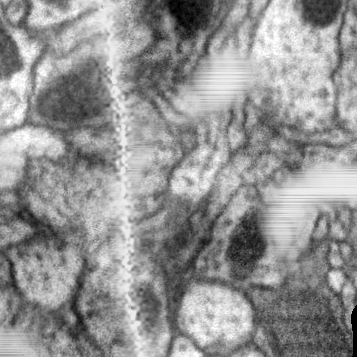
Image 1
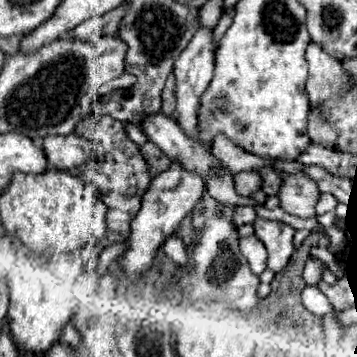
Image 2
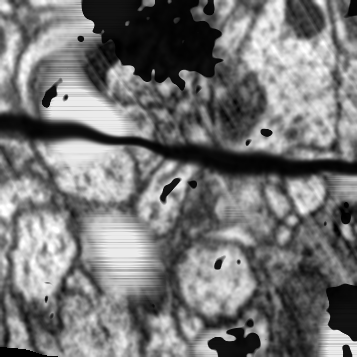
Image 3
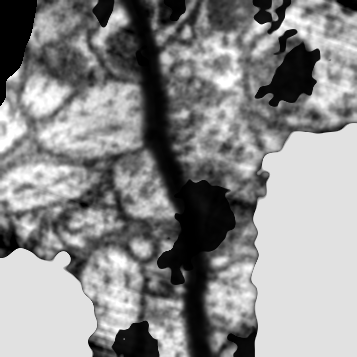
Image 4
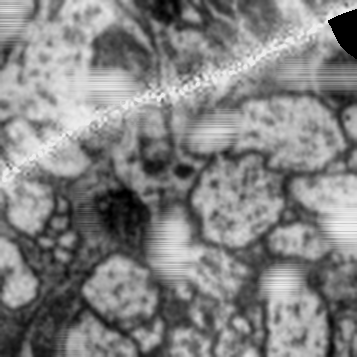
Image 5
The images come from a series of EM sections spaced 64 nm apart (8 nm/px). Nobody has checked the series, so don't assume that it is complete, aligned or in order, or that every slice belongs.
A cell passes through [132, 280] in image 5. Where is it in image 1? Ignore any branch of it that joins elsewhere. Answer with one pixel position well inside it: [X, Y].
[221, 320]

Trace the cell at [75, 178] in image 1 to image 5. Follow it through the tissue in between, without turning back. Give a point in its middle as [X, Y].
[235, 200]

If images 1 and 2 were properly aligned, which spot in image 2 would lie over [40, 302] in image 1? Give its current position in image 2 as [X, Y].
[37, 315]

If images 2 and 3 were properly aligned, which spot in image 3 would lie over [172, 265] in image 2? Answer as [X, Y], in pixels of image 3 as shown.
[200, 203]

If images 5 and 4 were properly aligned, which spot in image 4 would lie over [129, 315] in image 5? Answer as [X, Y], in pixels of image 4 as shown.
[227, 317]

